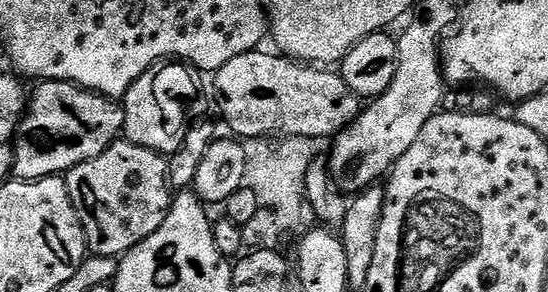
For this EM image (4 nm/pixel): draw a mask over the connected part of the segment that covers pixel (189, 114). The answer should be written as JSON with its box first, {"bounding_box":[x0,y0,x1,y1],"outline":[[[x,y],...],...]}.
{"bounding_box":[121,62,199,154],"outline":[[[160,62],[141,74],[121,100],[126,139],[160,154],[176,152],[185,142],[196,119],[194,116],[199,112],[199,84],[194,75],[196,73],[183,62]]]}

